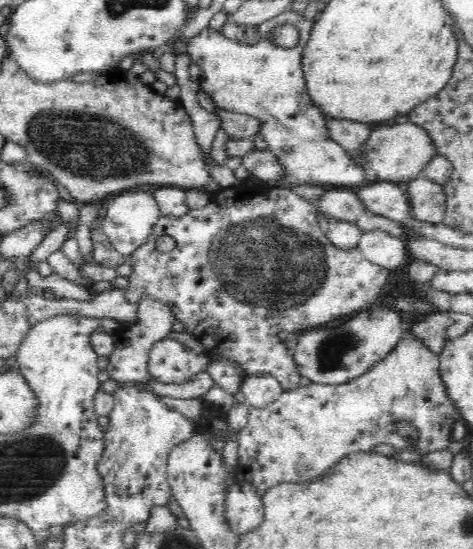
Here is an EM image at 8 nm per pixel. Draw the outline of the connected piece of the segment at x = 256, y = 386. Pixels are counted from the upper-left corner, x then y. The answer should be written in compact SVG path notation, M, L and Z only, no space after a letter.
M271 374L248 377L239 387L239 392L244 395L244 399L250 407L262 407L276 401L283 390L281 383Z

